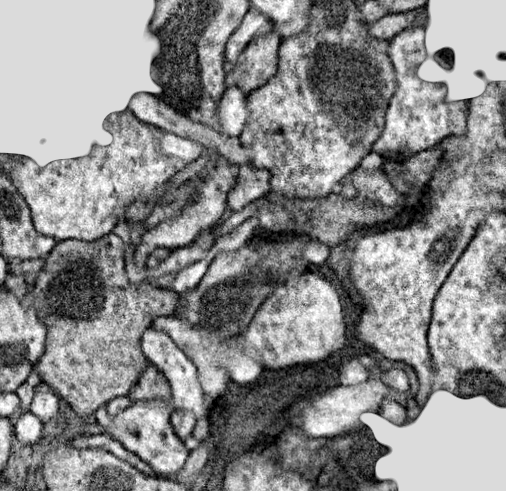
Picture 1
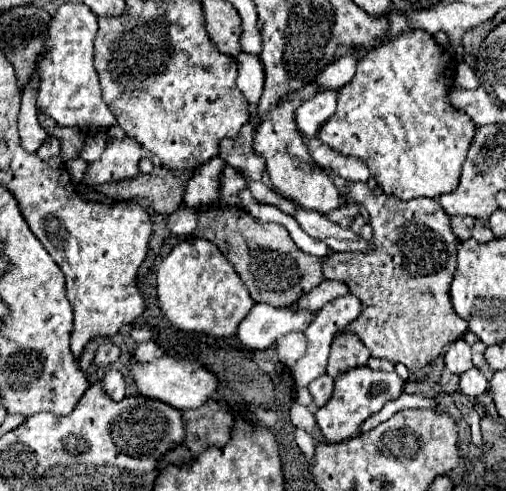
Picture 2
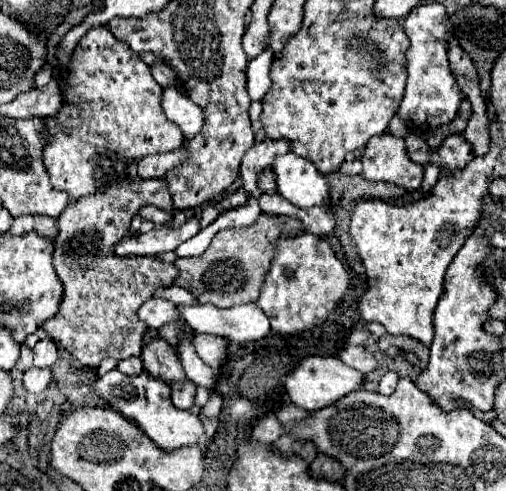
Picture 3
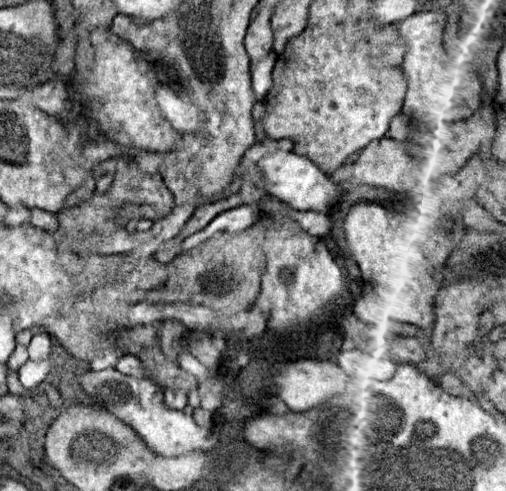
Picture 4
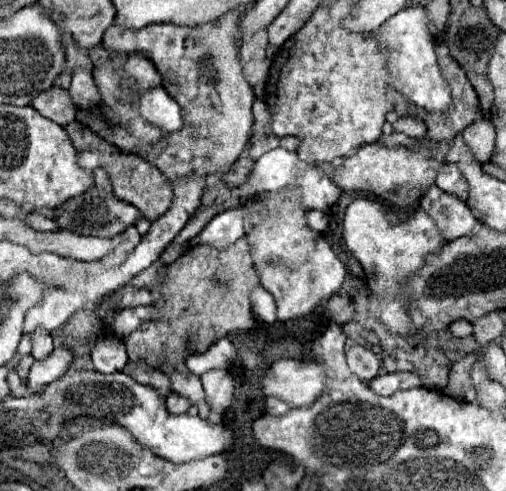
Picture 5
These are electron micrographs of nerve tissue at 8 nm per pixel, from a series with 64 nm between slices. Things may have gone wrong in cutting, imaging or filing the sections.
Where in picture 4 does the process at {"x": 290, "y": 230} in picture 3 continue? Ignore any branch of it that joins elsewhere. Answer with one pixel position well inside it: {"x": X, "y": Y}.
{"x": 224, "y": 273}

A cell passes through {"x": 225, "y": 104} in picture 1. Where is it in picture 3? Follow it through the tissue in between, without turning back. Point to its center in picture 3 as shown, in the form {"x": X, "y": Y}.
{"x": 259, "y": 69}

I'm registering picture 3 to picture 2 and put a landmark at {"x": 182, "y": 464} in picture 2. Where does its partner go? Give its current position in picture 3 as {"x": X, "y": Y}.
{"x": 323, "y": 464}

